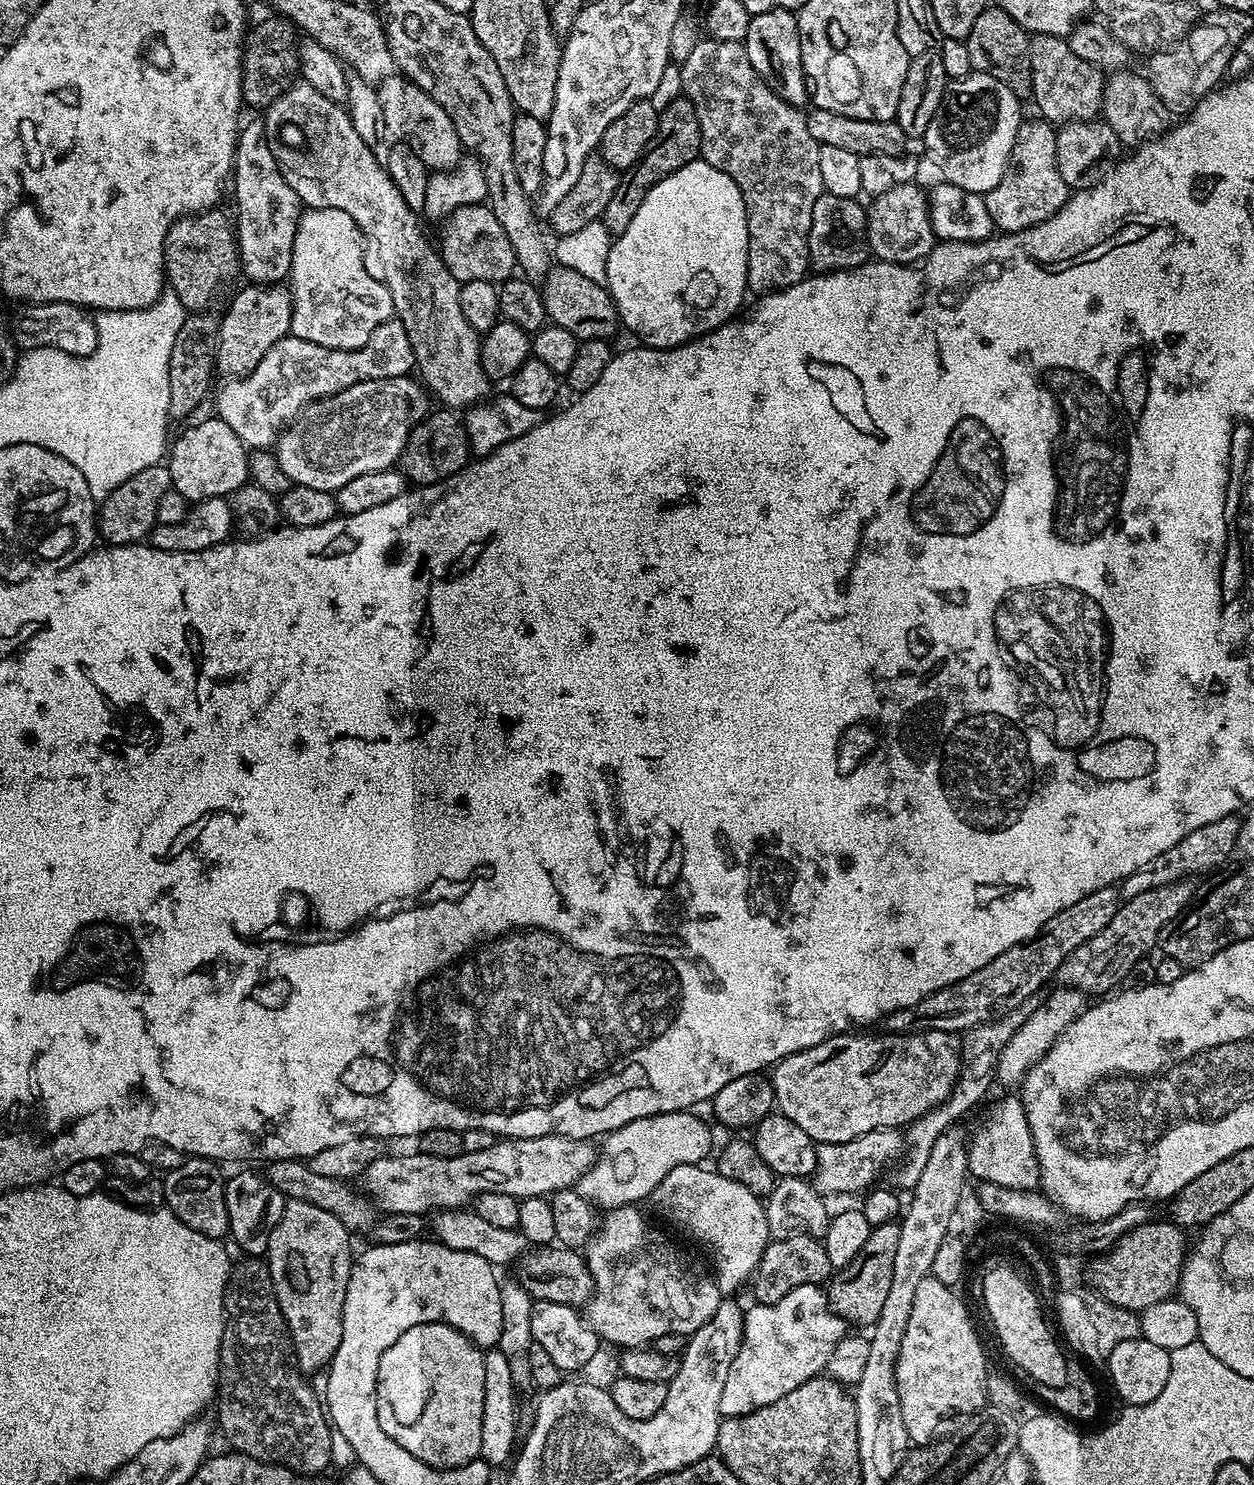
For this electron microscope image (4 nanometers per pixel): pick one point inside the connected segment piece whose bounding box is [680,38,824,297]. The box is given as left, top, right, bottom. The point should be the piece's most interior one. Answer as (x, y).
(748, 132)

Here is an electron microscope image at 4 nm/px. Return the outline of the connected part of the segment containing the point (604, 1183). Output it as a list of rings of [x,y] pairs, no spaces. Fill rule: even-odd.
[[[688,1110],[663,1112],[661,1116],[638,1118],[618,1130],[607,1133],[602,1140],[604,1145],[598,1148],[592,1163],[582,1174],[578,1185],[580,1195],[604,1210],[636,1206],[641,1203],[639,1200],[647,1201],[651,1197],[658,1182],[662,1182],[662,1178],[666,1178],[666,1174],[670,1174],[670,1170],[674,1170],[674,1166],[700,1164],[707,1161],[704,1159],[707,1158],[708,1151],[712,1148],[712,1132],[698,1117],[692,1115],[696,1114]]]

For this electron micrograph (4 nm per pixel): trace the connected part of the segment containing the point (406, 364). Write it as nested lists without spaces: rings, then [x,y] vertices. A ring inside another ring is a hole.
[[[398,318],[382,322],[370,342],[358,350],[330,350],[289,334],[266,350],[262,362],[254,366],[251,374],[229,379],[215,389],[215,415],[249,449],[268,450],[312,401],[325,400],[362,382],[407,376],[415,363],[410,338]]]

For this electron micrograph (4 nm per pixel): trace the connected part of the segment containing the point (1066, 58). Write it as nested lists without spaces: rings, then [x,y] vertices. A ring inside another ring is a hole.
[[[1062,36],[1031,37],[1032,94],[1040,107],[1039,115],[1053,126],[1071,124],[1074,120],[1094,120],[1101,115],[1106,76],[1086,58],[1078,58]]]

